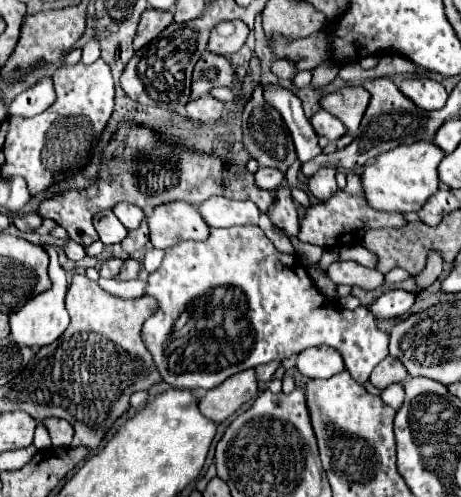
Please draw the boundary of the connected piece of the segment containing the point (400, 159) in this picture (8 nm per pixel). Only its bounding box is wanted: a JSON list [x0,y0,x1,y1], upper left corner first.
[362,141,444,211]

